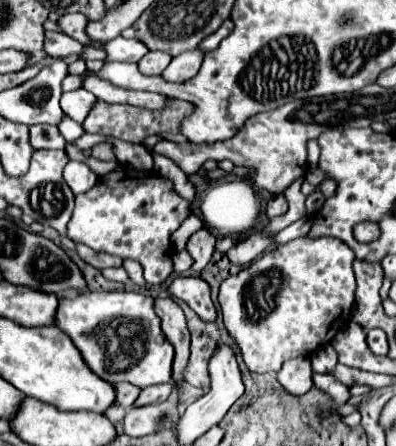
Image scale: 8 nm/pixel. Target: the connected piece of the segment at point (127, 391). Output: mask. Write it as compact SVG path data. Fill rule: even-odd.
M126 382L114 384L114 388L116 388L116 402L124 408L130 408L140 394L140 388L134 388L132 384L126 384Z

